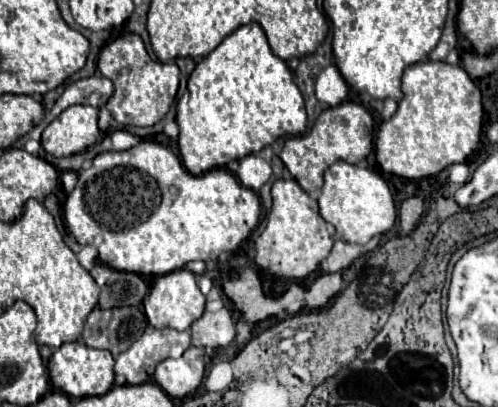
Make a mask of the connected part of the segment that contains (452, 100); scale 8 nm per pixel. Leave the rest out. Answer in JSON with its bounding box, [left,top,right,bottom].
[376,60,482,180]

